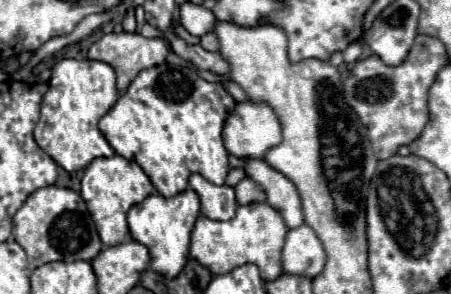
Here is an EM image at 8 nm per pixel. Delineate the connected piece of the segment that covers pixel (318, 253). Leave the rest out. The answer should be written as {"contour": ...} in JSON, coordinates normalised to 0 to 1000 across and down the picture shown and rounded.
{"contour":[[[683,762],[639,782],[634,830],[625,850],[630,925],[701,946],[714,925],[718,898],[723,898],[718,844],[701,789]]]}

